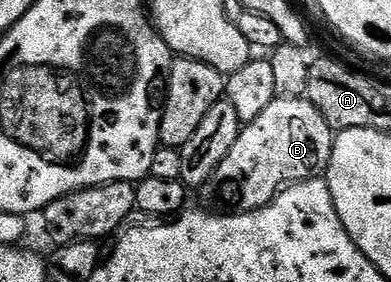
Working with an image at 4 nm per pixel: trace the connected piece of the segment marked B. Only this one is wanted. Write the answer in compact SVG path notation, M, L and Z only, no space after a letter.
M275 98L272 104L268 104L268 108L264 108L264 112L260 112L260 116L256 116L256 120L243 125L236 144L232 144L232 152L224 156L220 168L216 168L214 175L201 187L200 194L206 197L205 205L226 212L258 210L261 206L268 205L273 202L279 190L295 182L306 182L309 178L319 177L325 171L330 164L335 137L336 131L328 124L328 120L324 120L324 116L320 116L309 98Z

